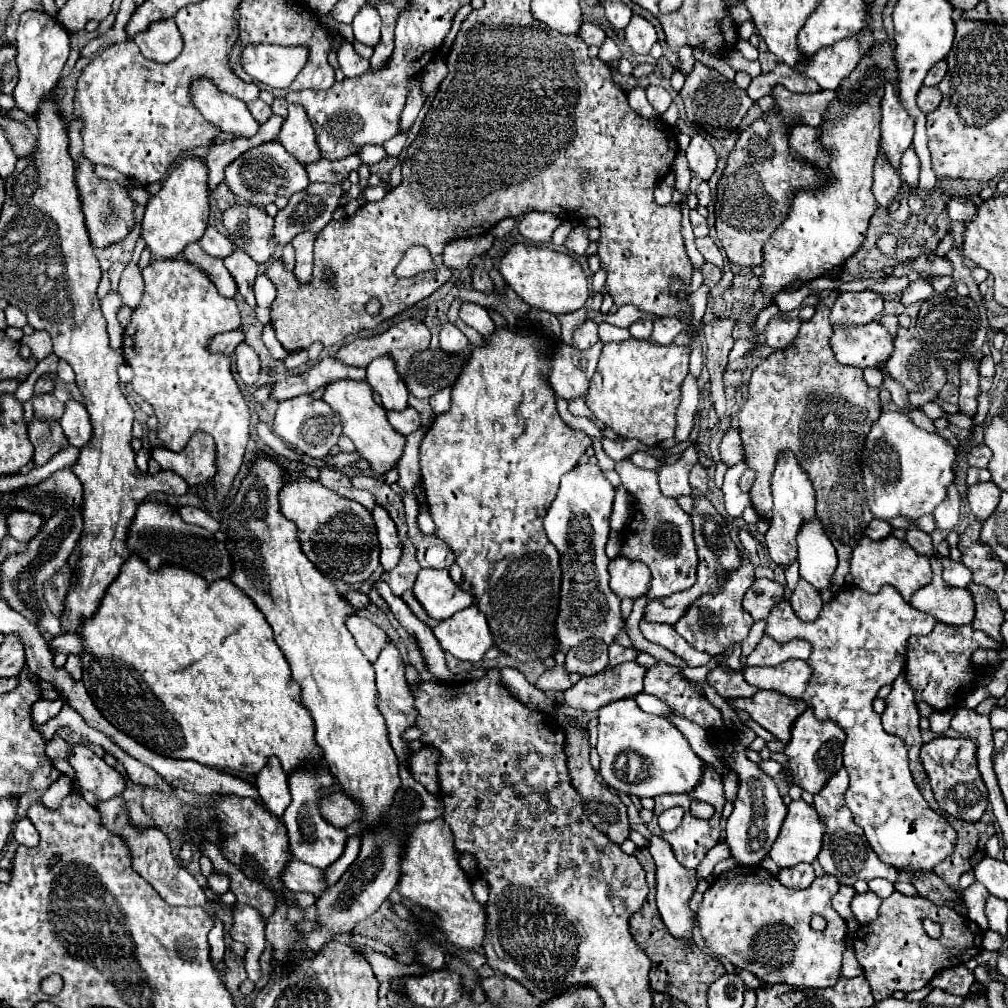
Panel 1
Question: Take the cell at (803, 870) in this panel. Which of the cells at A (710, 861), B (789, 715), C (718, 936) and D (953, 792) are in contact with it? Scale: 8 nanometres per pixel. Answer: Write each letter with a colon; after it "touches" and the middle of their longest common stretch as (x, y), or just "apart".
A: apart
B: apart
C: touches (792, 887)
D: apart

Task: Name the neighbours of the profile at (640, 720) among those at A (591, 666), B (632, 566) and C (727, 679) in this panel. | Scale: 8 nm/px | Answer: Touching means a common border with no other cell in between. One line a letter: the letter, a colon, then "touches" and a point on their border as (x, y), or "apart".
A: apart
B: apart
C: apart

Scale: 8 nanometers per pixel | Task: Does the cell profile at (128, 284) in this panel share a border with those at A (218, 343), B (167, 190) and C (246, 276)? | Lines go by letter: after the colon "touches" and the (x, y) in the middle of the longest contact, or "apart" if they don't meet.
A: apart
B: touches (144, 240)
C: apart

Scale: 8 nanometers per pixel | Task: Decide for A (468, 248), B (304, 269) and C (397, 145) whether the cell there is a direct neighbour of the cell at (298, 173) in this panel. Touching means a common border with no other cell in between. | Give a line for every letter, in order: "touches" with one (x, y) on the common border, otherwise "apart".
A: apart
B: apart
C: apart

